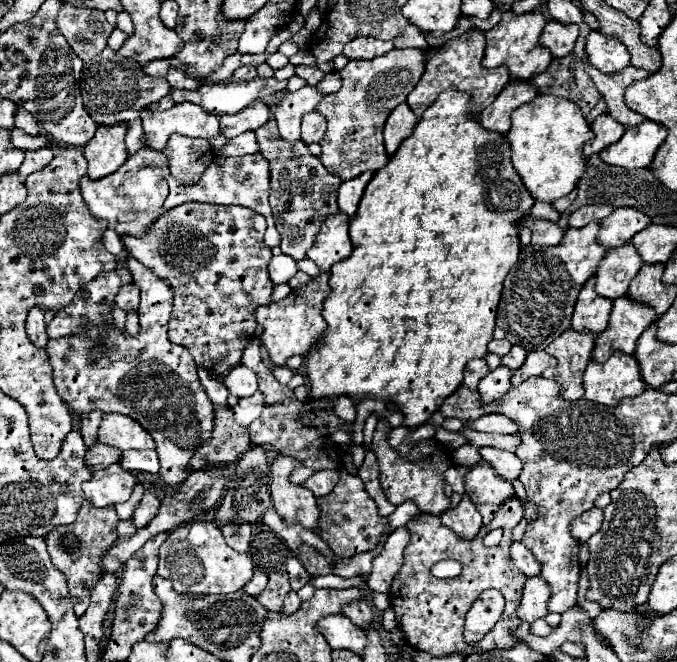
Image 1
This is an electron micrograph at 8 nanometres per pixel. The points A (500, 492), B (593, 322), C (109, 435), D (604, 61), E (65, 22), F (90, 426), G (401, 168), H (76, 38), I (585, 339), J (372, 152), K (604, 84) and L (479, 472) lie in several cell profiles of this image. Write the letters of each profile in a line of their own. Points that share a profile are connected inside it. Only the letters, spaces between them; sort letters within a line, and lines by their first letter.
A L
B
C
D
E H
F
G
I
J
K

